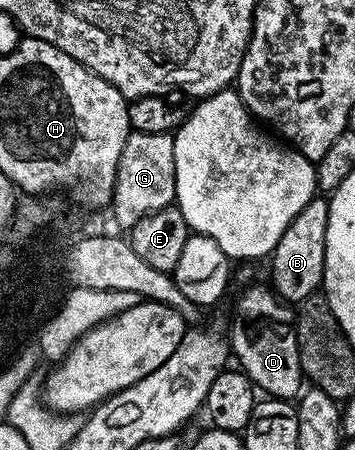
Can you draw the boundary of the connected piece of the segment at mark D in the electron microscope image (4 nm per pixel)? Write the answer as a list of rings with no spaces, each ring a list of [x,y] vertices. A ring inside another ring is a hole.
[[[272,287],[249,288],[237,300],[233,308],[233,329],[227,332],[227,340],[231,345],[232,355],[237,356],[240,371],[244,372],[258,389],[261,388],[266,397],[292,401],[302,391],[303,373],[299,362],[299,346],[297,330],[293,323],[295,312],[286,301],[282,300]]]

